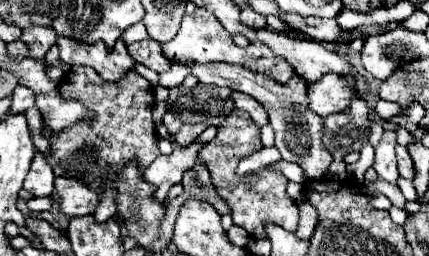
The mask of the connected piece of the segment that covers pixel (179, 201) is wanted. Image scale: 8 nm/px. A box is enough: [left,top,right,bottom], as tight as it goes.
[160,164,230,238]

